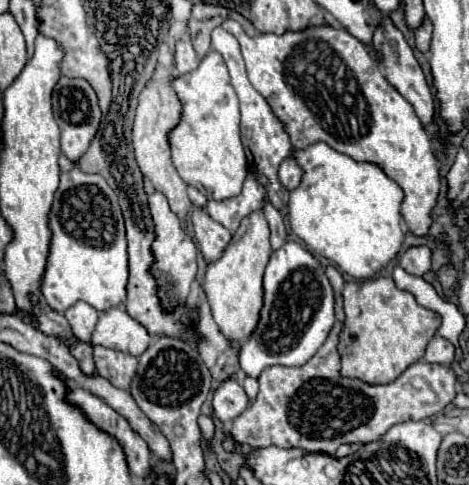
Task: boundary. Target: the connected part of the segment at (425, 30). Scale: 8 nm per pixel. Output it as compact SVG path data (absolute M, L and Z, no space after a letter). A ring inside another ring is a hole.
M424 20L422 28L418 28L418 32L414 34L416 36L416 48L426 54L428 48L430 48L430 38L432 38L432 26L430 26L430 20Z

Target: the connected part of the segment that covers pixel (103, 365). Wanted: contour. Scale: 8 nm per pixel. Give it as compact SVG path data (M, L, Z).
M94 346L94 362L98 374L106 378L110 384L124 390L130 388L130 382L136 376L136 368L138 368L136 356L112 348L104 348L104 346Z

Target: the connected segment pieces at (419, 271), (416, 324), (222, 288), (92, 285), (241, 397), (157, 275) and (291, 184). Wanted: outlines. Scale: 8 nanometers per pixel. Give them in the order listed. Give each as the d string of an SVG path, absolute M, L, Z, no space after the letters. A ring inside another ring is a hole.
M412 246L400 258L400 266L414 276L422 276L424 272L428 272L430 262L432 262L432 250L428 246Z
M392 278L346 282L342 296L346 322L340 334L340 372L348 378L360 378L368 384L394 382L410 364L422 358L428 340L440 326L440 316L420 306L410 292L396 288Z
M256 210L240 222L238 230L232 234L230 244L226 246L226 252L222 252L222 256L218 260L208 264L206 278L204 278L206 300L210 304L212 316L218 324L220 332L228 340L236 340L240 344L246 342L258 324L260 308L264 302L262 274L264 274L270 254L272 254L270 228L266 224L262 210Z
M78 166L60 176L60 186L54 194L54 202L48 214L48 226L52 232L50 250L46 260L46 270L42 274L40 292L46 298L48 306L64 312L76 300L84 300L94 306L98 312L104 312L114 306L122 306L126 298L128 284L128 252L126 252L126 232L124 218L118 206L116 192L100 174L84 174Z
M224 380L212 398L214 416L220 422L230 422L240 416L248 406L248 396L236 380Z
M154 192L148 198L148 208L156 228L156 236L152 244L156 262L150 266L150 274L154 276L154 280L158 280L158 300L162 300L162 308L170 312L170 308L178 308L178 304L186 304L188 300L190 284L196 276L196 244L192 242L188 232L184 232L180 220L170 212L166 196L162 196L160 192Z
M293 158L285 159L278 170L278 178L286 190L294 190L300 184L302 174L302 169Z

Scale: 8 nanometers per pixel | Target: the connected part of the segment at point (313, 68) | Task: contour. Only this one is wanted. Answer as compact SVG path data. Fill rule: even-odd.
M224 20L222 28L226 28L238 38L248 78L252 86L270 102L274 114L286 124L286 132L290 134L292 146L306 148L314 142L326 142L334 150L344 152L358 162L378 164L404 192L402 216L408 224L408 230L416 236L424 236L432 224L430 212L436 206L436 196L440 188L438 162L432 154L430 138L424 132L412 104L388 84L386 76L382 76L382 70L378 68L378 62L368 52L368 48L346 28L334 28L330 24L310 26L298 32L284 32L280 36L248 36L234 20Z

